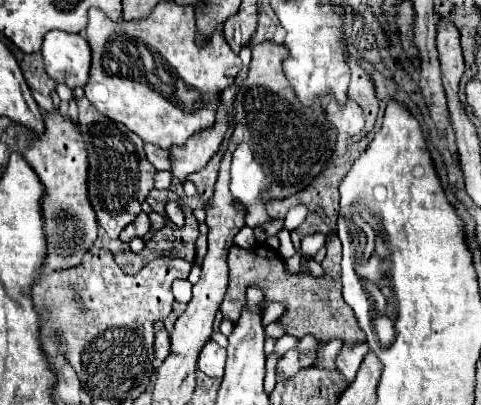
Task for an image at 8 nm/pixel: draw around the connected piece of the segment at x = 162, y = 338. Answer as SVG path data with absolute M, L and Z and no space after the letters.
M161 320L155 322L153 326L155 326L155 356L159 360L165 360L165 356L169 354L169 334Z

